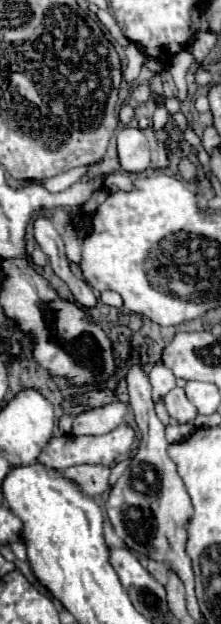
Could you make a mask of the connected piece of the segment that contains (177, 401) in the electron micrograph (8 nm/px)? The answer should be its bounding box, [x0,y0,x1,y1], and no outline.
[165,387,197,423]

